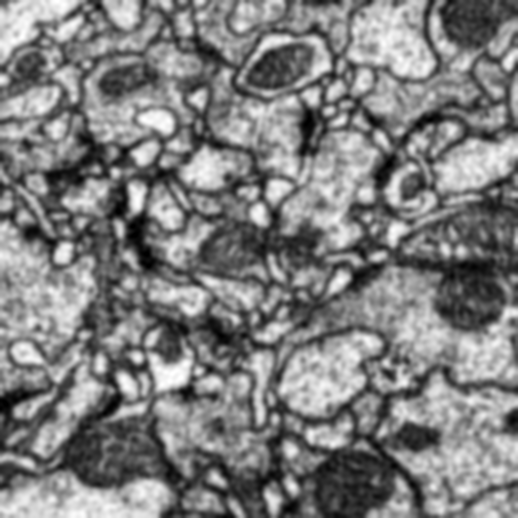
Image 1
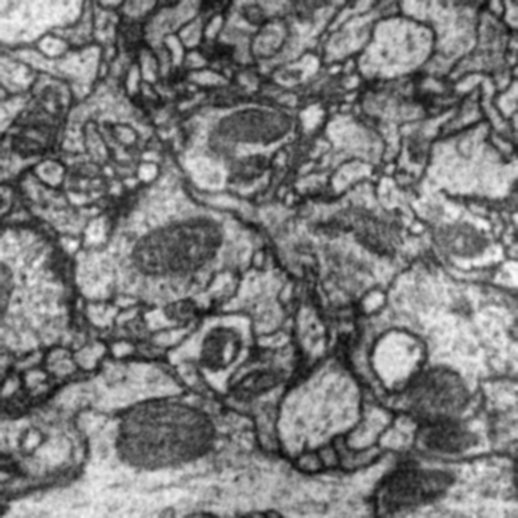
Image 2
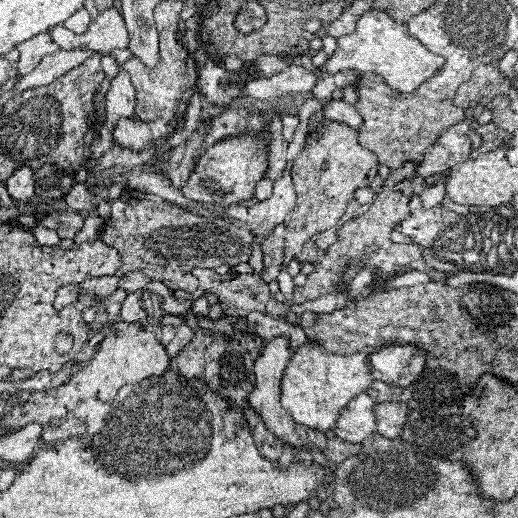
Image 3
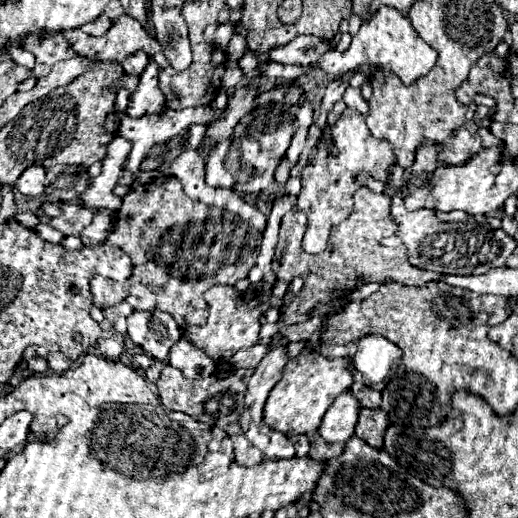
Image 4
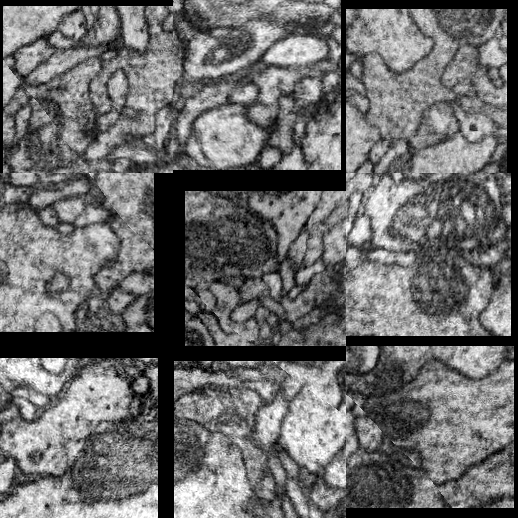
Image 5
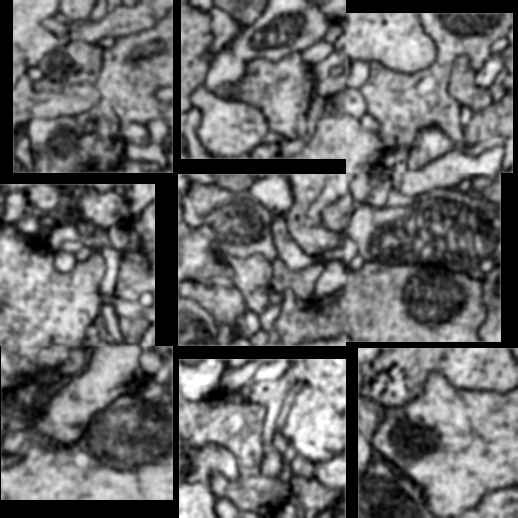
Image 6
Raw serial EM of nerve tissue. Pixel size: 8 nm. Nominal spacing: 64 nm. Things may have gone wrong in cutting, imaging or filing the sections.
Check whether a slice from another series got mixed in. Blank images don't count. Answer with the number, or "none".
none

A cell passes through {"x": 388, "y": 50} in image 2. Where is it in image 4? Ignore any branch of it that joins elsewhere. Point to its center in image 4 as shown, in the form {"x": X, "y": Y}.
{"x": 393, "y": 41}

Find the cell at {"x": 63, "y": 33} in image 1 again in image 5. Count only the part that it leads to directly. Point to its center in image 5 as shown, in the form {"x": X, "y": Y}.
{"x": 74, "y": 26}

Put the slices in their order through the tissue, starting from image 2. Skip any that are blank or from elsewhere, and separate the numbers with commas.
2, 4, 3, 5, 6, 1

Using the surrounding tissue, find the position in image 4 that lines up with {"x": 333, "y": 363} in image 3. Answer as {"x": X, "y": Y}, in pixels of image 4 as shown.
{"x": 322, "y": 365}

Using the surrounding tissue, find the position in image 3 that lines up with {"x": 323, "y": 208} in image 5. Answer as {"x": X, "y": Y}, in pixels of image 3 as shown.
{"x": 297, "y": 215}

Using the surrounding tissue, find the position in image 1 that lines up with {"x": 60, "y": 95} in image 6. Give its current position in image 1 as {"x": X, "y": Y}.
{"x": 29, "y": 97}

